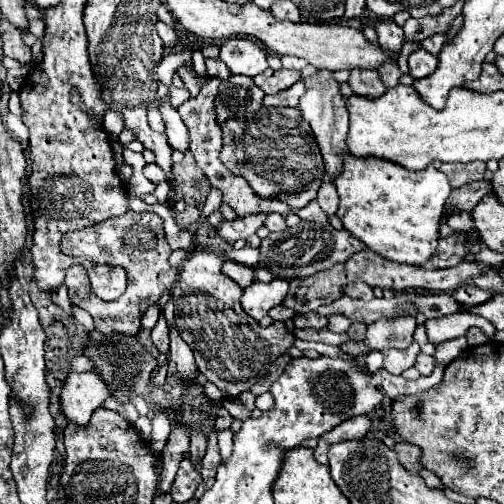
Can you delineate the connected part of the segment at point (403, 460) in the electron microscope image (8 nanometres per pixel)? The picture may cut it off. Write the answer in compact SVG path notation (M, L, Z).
M398 442L396 444L396 454L398 454L398 460L400 464L410 472L410 474L418 474L422 470L422 462L420 462L420 450L418 446L414 444L408 444L408 442Z

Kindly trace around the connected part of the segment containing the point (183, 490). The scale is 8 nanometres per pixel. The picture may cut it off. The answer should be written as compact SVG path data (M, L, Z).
M188 458L182 460L176 480L172 484L172 490L170 490L174 502L188 502L190 498L194 498L194 492L200 482L202 482L202 476L200 476L200 472L194 470L192 462Z

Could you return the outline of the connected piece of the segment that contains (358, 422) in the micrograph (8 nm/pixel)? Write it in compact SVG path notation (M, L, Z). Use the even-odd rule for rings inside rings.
M368 416L350 418L348 422L342 422L342 426L336 426L334 430L326 432L322 436L322 440L328 442L328 444L336 444L336 442L342 442L342 440L358 440L368 432L368 428L370 428Z

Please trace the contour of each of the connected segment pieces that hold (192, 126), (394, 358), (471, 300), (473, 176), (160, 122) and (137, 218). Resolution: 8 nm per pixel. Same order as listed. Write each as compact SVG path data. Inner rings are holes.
M210 78L208 84L200 90L200 94L196 98L190 98L186 100L178 112L190 132L190 152L194 154L196 158L196 164L198 168L204 172L204 176L208 178L210 186L220 190L222 192L222 202L228 204L238 216L248 216L248 214L258 214L258 212L278 212L282 216L288 214L288 206L284 202L278 202L278 200L264 200L264 198L258 198L254 194L254 190L250 190L250 186L246 184L246 180L242 176L236 176L232 174L220 160L220 150L222 150L222 130L218 128L218 124L214 122L214 98L218 94L218 86L220 82L216 78Z
M414 344L414 348L406 348L406 350L384 350L384 368L390 374L402 374L404 370L414 366L414 358L418 356L420 346Z
M468 284L468 286L460 286L458 290L454 290L454 298L458 298L458 302L466 302L468 306L476 306L476 304L482 304L490 298L492 294L486 294L486 290L474 286L474 284Z
M434 162L434 166L448 176L452 188L460 188L466 182L482 180L484 172L486 172L486 164L484 162L468 162L468 164L442 164L442 162Z
M156 100L156 102L150 106L150 110L148 110L148 124L150 124L150 128L154 128L156 132L164 132L164 130L166 130L164 118L162 118L162 114L160 114L160 102L158 102L158 100Z
M128 210L120 218L108 218L94 226L86 226L78 232L64 234L60 248L66 256L122 266L128 272L126 292L118 300L98 302L98 312L92 312L96 314L92 316L96 330L106 336L112 336L114 332L136 334L140 330L140 316L144 314L144 310L150 304L156 304L162 292L172 288L176 282L178 270L168 264L168 256L172 254L172 250L164 236L162 218L154 212ZM126 258L130 258L130 262L126 262Z

